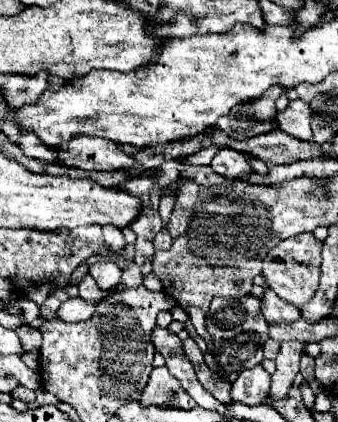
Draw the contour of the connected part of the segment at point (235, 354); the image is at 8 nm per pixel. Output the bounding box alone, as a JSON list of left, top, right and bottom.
[206,296,268,382]

